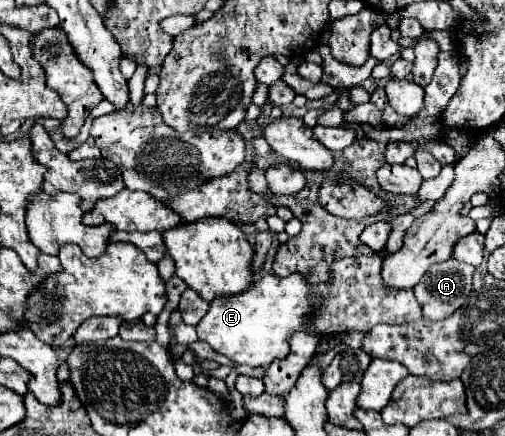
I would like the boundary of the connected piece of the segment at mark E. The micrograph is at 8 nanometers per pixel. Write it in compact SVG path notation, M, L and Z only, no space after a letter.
M358 255L336 259L330 265L328 283L312 285L308 277L264 275L248 291L220 297L210 303L208 313L196 325L198 339L212 345L216 353L226 355L236 365L268 367L274 359L284 359L290 351L290 337L296 331L308 331L320 339L348 331L370 331L378 323L404 325L422 319L412 289L386 289L382 285L382 257Z

